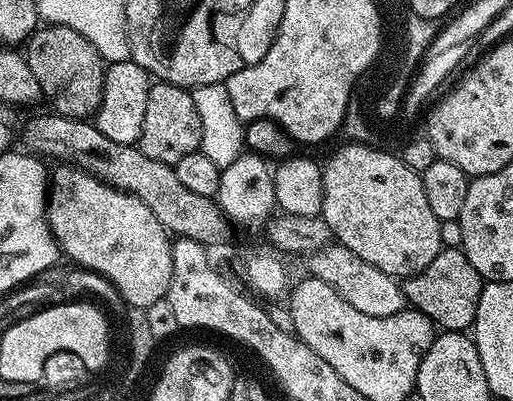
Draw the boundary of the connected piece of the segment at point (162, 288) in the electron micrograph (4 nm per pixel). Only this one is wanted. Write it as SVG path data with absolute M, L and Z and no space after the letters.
M62 164L57 167L59 170L53 171L52 177L48 182L48 201L46 204L46 220L50 224L50 232L54 236L55 242L58 244L59 251L63 255L66 254L71 258L75 267L83 270L94 271L97 274L102 274L108 281L115 286L121 294L121 301L127 307L145 308L156 304L156 300L167 297L170 293L170 281L172 280L172 260L174 259L174 250L170 241L171 235L160 224L160 220L156 220L156 216L152 216L152 208L148 208L148 204L144 204L144 200L140 200L136 196L132 196L123 190L115 190L112 186L107 186L105 182L94 177L89 170L79 168L74 164Z

